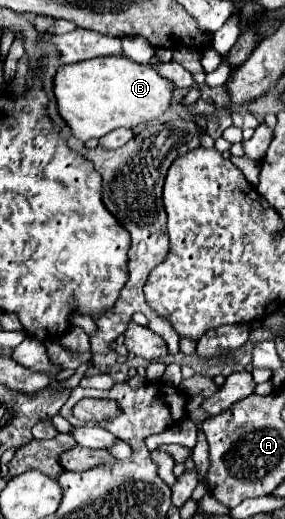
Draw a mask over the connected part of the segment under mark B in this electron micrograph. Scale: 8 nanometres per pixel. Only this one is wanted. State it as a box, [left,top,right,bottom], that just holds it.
[53,58,173,140]

